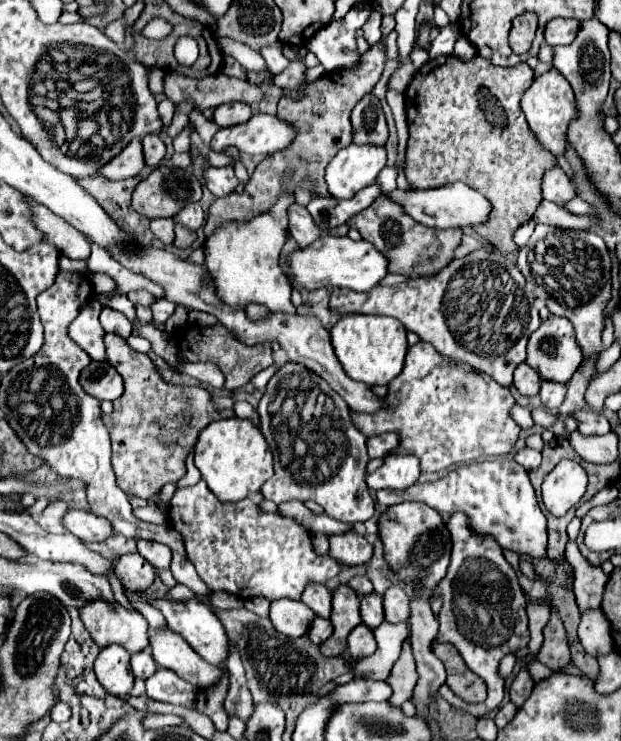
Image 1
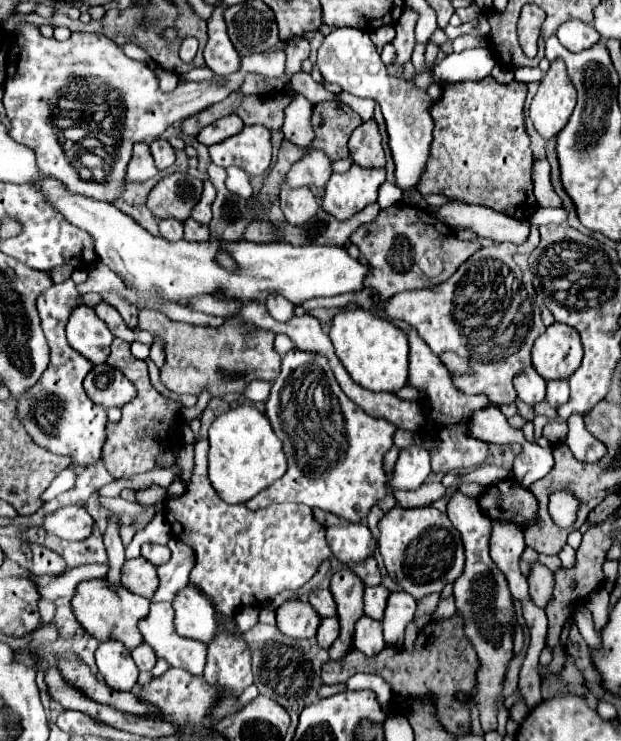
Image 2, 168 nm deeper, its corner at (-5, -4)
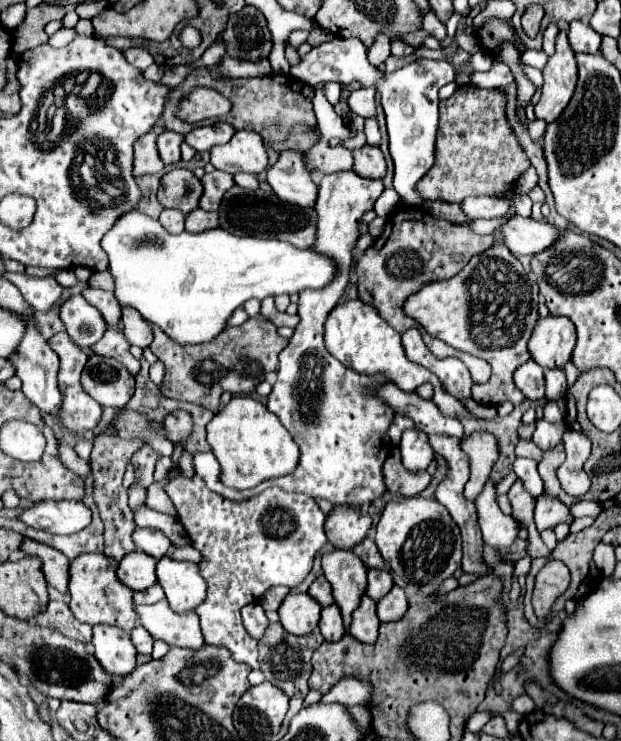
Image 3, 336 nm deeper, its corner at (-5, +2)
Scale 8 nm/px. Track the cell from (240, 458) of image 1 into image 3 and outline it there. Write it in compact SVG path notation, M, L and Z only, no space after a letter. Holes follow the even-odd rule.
M233 397L207 425L207 441L221 465L221 481L231 489L251 489L265 479L283 477L297 467L299 447L275 413L253 397Z

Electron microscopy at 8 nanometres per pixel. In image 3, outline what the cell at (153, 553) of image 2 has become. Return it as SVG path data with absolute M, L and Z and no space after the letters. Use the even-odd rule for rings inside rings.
M135 529L133 541L139 551L155 557L157 561L161 561L169 553L169 549L173 547L171 541L157 529Z

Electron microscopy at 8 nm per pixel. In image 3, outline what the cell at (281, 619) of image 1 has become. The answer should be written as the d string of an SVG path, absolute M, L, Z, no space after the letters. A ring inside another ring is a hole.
M289 593L279 607L279 621L293 635L307 635L319 623L321 605L307 593Z

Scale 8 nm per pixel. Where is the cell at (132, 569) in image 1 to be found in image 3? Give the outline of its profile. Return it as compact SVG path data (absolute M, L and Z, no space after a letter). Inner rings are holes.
M133 551L121 559L119 569L117 569L117 577L129 589L145 591L157 583L155 559L143 551Z

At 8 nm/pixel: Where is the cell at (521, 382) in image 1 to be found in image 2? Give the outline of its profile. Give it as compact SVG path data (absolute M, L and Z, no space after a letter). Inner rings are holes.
M527 367L525 371L521 371L513 379L513 383L515 383L515 389L517 389L517 397L521 401L525 401L527 405L537 405L545 399L547 381L533 367Z

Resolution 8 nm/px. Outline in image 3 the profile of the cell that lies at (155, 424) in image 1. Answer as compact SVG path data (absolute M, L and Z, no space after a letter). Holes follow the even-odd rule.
M107 329L103 339L91 347L95 355L105 355L105 357L113 357L117 361L121 361L131 375L137 375L139 369L141 369L141 363L139 359L135 359L131 353L129 353L129 343L123 335L123 331L119 329Z

